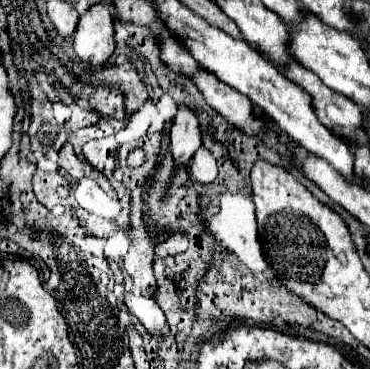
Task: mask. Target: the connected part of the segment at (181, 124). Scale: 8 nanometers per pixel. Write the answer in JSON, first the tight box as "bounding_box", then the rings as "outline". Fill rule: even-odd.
{"bounding_box":[171,106,201,168],"outline":[[[179,106],[179,112],[171,126],[171,154],[175,160],[175,168],[185,166],[199,148],[201,148],[199,120],[187,106]]]}

